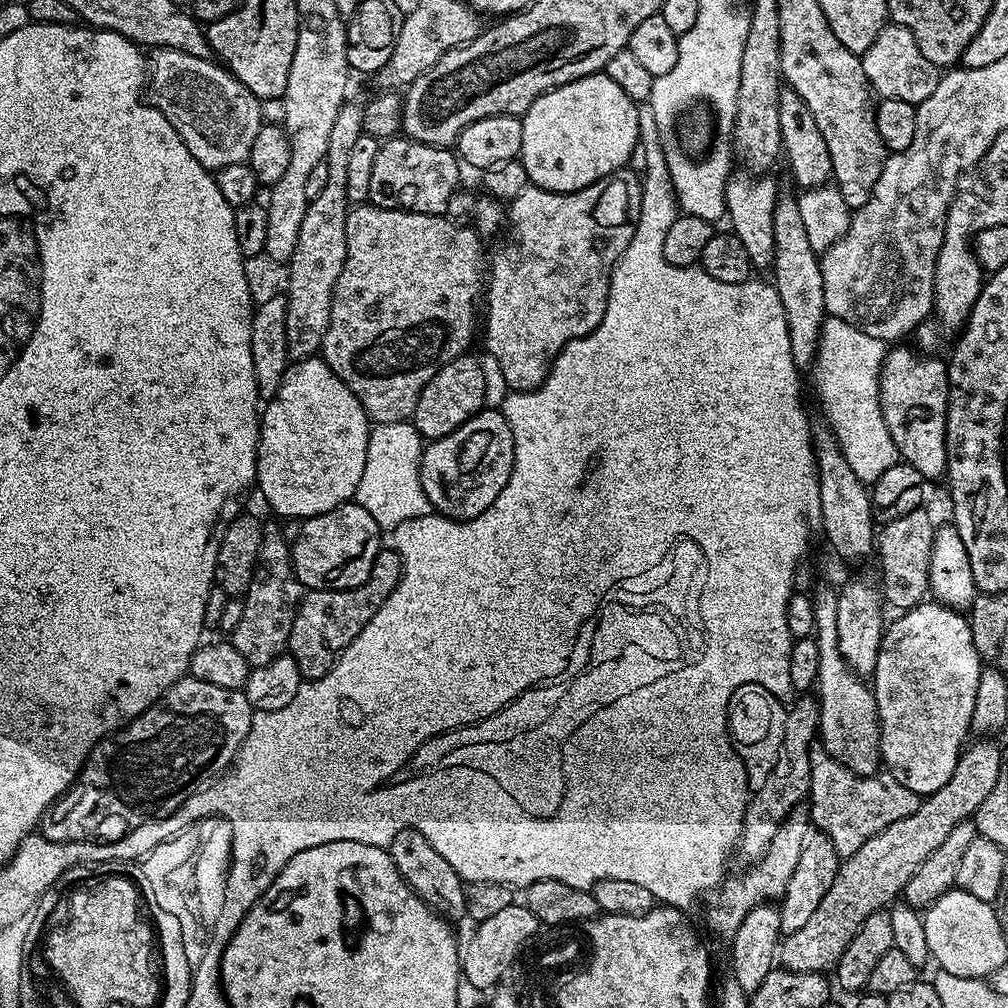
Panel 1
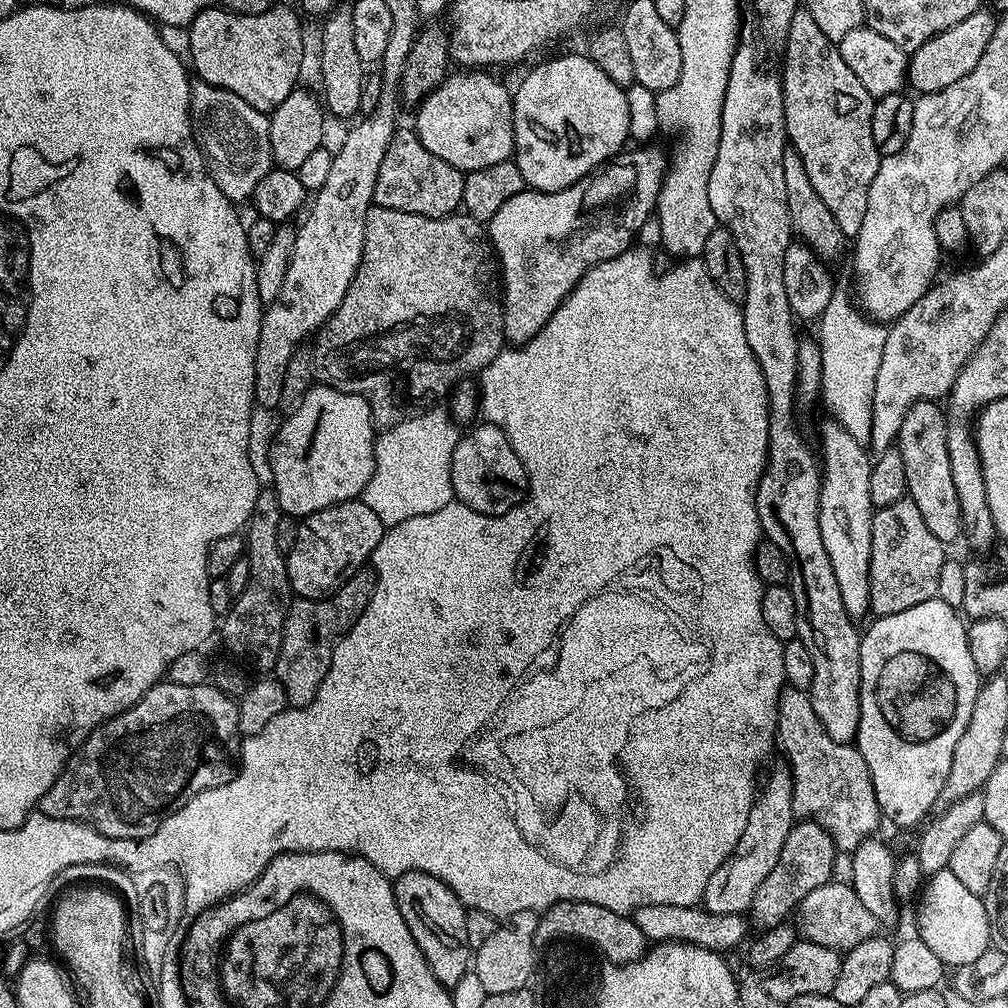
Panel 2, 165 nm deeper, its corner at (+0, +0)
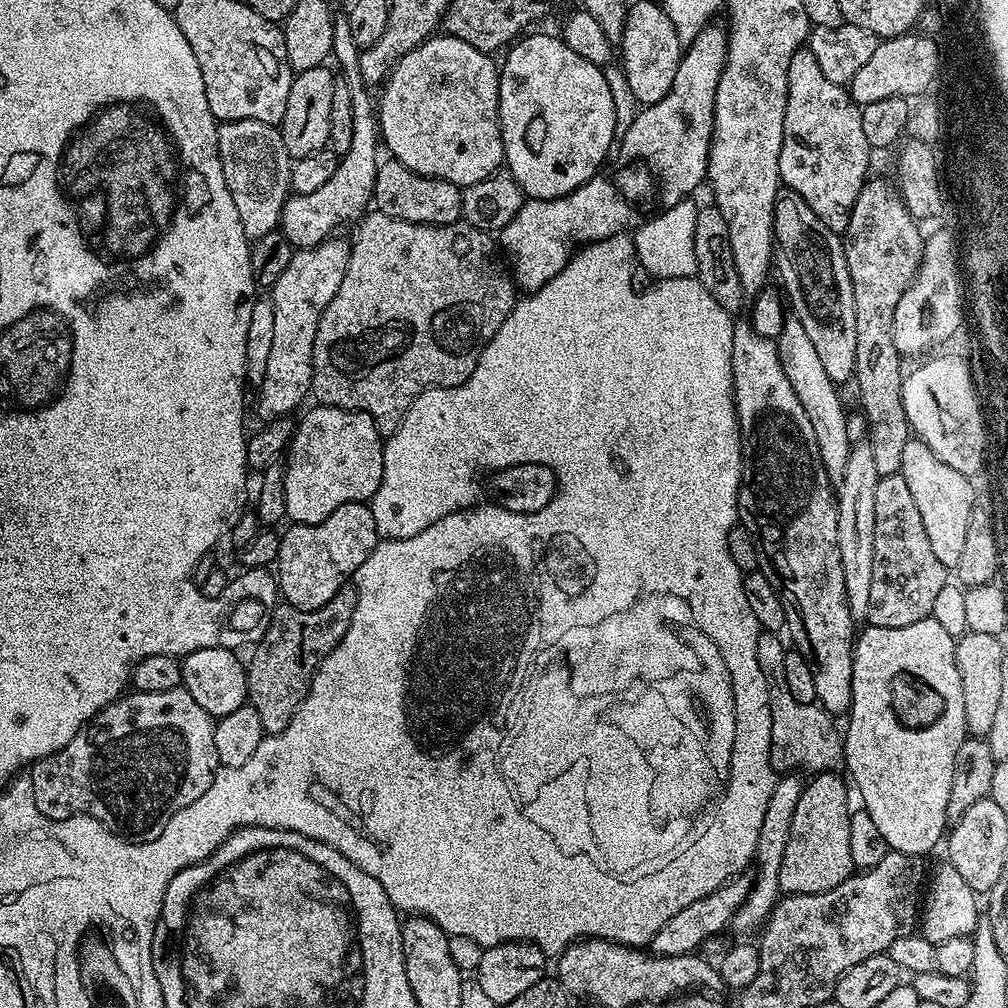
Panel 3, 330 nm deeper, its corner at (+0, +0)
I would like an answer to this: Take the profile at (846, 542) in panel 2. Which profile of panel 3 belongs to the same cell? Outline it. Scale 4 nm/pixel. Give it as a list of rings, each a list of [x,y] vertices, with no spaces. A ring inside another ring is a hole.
[[[785,319],[784,328],[776,340],[776,349],[782,362],[782,370],[786,370],[786,378],[790,378],[790,386],[794,386],[798,402],[802,402],[802,410],[806,410],[806,418],[810,418],[810,426],[814,426],[814,442],[818,442],[822,466],[826,466],[826,474],[831,480],[839,482],[846,474],[846,464],[850,462],[854,443],[853,437],[848,437],[848,416],[840,401],[841,389],[833,383],[830,374],[826,374],[818,358],[818,350],[814,350],[806,330],[802,330],[800,320]]]

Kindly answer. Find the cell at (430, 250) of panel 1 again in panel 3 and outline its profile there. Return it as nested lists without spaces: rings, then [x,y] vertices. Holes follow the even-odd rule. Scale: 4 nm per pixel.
[[[379,210],[367,213],[355,225],[356,237],[350,240],[350,262],[346,266],[346,275],[342,278],[342,286],[338,286],[338,294],[330,298],[330,306],[322,314],[322,322],[318,322],[318,334],[314,334],[314,354],[312,355],[312,390],[319,403],[326,408],[348,408],[352,412],[365,412],[372,416],[381,433],[391,434],[398,430],[406,410],[426,390],[434,387],[454,387],[474,374],[478,358],[482,350],[498,334],[502,322],[511,314],[518,299],[518,288],[502,259],[501,249],[497,241],[489,233],[476,228],[467,222],[455,224],[415,224],[402,218],[394,218]]]

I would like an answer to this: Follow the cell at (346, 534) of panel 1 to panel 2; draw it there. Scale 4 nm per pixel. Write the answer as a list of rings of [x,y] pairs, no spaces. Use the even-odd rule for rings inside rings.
[[[360,498],[303,517],[296,526],[294,550],[286,554],[288,581],[293,593],[305,600],[322,600],[337,592],[359,568],[371,561],[372,552],[385,531],[386,526],[378,514]]]

